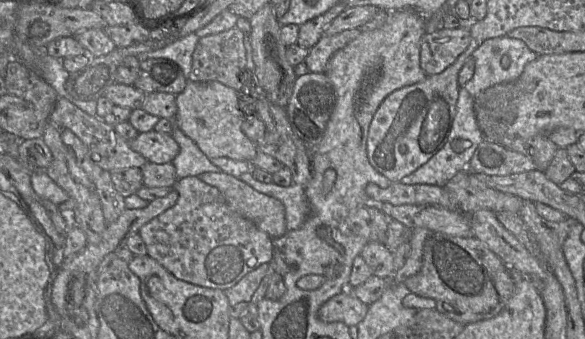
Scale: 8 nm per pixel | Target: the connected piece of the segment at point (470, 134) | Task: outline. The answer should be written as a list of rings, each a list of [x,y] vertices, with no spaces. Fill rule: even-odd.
[[[459,86],[456,112],[445,144],[425,164],[403,177],[399,182],[403,184],[430,184],[443,187],[455,174],[462,170],[468,170],[468,163],[482,141],[483,134],[478,127],[475,117],[474,98],[464,87]]]

